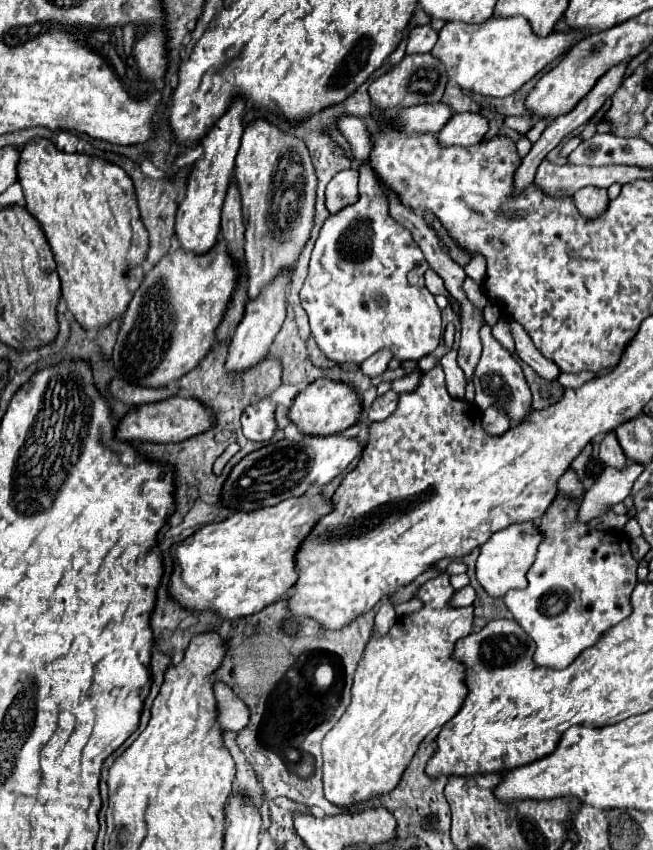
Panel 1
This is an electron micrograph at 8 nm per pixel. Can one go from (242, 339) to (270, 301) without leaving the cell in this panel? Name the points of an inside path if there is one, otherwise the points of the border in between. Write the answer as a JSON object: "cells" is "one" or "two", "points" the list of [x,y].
{"cells":"one","points":[[243,330],[257,317]]}

